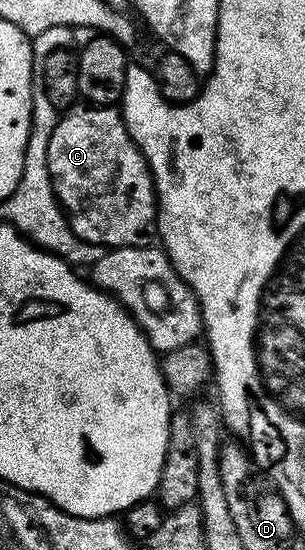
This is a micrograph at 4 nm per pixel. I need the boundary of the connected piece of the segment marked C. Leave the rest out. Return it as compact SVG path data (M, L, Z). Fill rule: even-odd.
M83 102L66 109L53 130L53 138L49 138L49 174L59 207L66 212L71 228L85 242L103 245L107 250L137 248L146 245L150 241L147 239L156 231L155 182L147 159L133 142L118 107Z

